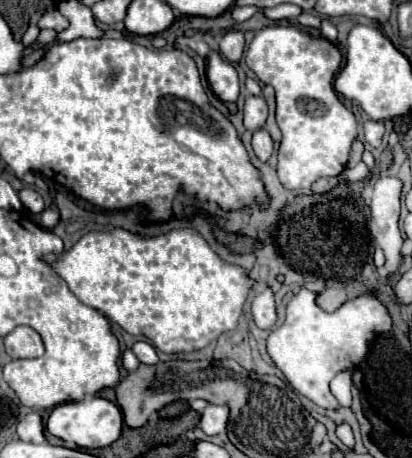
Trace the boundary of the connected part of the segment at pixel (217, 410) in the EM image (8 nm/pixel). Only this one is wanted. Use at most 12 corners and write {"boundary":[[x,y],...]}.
{"boundary":[[209,405],[201,415],[201,429],[207,435],[227,431],[229,409]]}

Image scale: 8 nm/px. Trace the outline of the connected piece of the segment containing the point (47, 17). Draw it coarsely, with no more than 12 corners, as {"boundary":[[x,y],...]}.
{"boundary":[[57,9],[39,19],[39,29],[63,31],[69,27]]}

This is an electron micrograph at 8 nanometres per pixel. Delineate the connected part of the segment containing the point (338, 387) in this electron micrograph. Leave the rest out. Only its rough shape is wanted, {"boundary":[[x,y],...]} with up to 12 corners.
{"boundary":[[343,369],[331,381],[331,393],[351,407],[351,375]]}

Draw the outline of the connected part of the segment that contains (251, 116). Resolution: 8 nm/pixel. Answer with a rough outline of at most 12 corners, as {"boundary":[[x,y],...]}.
{"boundary":[[247,95],[243,121],[249,131],[263,127],[267,103],[263,97]]}

